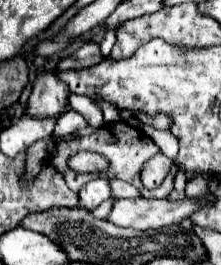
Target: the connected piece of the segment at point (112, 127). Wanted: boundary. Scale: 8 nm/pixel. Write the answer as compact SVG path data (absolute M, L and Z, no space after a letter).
M108 122L108 124L102 124L96 132L92 132L92 134L88 134L88 136L82 136L82 138L76 138L76 140L72 140L72 142L66 142L66 144L58 144L56 146L56 150L52 152L52 158L50 158L50 164L52 166L56 166L62 174L64 174L64 178L66 178L66 182L70 182L70 170L66 168L66 160L68 160L68 156L70 154L74 154L76 150L94 150L94 152L100 152L100 154L104 154L106 158L108 158L108 162L110 162L110 170L108 170L108 178L118 178L118 180L124 180L124 182L130 182L130 184L134 184L143 197L147 198L144 195L142 190L149 191L149 198L167 198L170 192L173 190L173 181L174 178L171 175L167 175L162 184L154 189L148 190L146 188L142 188L142 184L140 184L140 178L138 178L138 174L140 174L140 168L142 168L142 164L150 158L150 156L154 156L156 152L158 152L158 146L154 146L154 142L152 142L152 138L150 136L146 136L144 132L140 132L140 130L136 130L134 126L130 126L130 124L126 124L126 122Z

